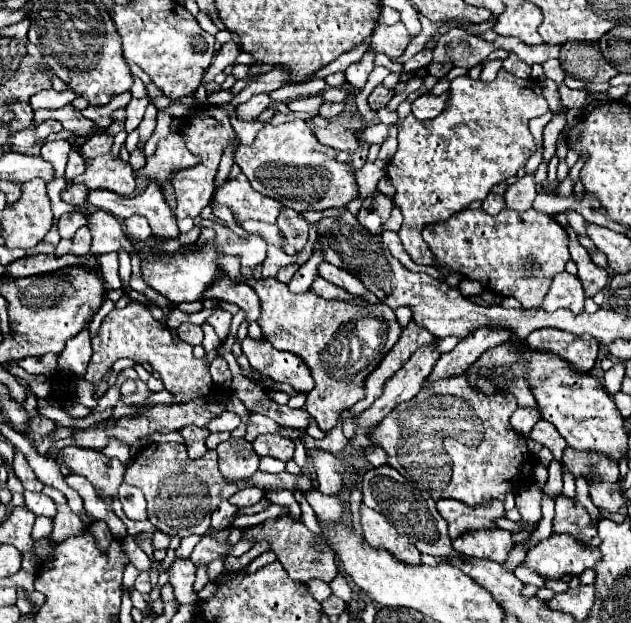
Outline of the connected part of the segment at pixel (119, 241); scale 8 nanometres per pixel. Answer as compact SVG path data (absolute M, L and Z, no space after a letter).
M101 210L91 212L87 216L87 228L89 228L89 232L93 232L93 240L91 240L91 252L93 254L119 252L121 248L125 248L127 252L139 250L139 244L131 242L123 234L119 220L109 212L101 212Z

